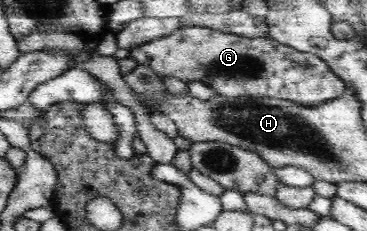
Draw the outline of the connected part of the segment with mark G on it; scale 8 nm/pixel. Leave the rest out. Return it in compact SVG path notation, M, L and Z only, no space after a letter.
M184 25L168 36L130 49L129 56L136 61L136 64L148 65L160 78L174 77L186 84L192 81L202 81L214 89L214 94L218 93L226 98L256 95L286 99L303 105L317 105L342 96L346 90L346 83L335 75L328 67L328 63L320 57L280 44L270 36L250 38L214 30L210 27Z

